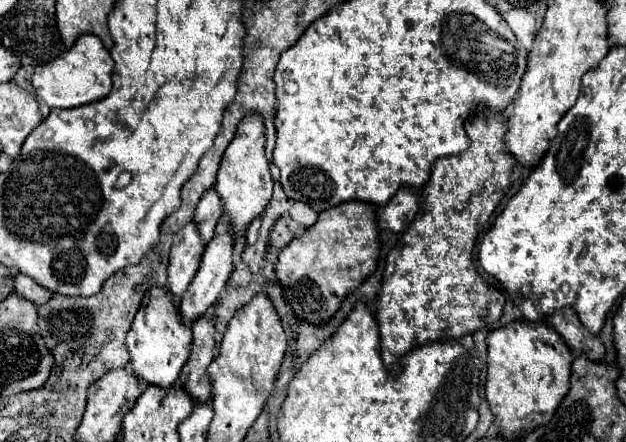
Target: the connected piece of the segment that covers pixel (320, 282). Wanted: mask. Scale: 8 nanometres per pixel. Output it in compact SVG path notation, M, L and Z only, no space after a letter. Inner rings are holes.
M348 201L320 213L312 227L294 237L280 251L276 277L294 315L310 325L324 325L336 315L346 295L376 271L378 255L380 239L374 205Z

